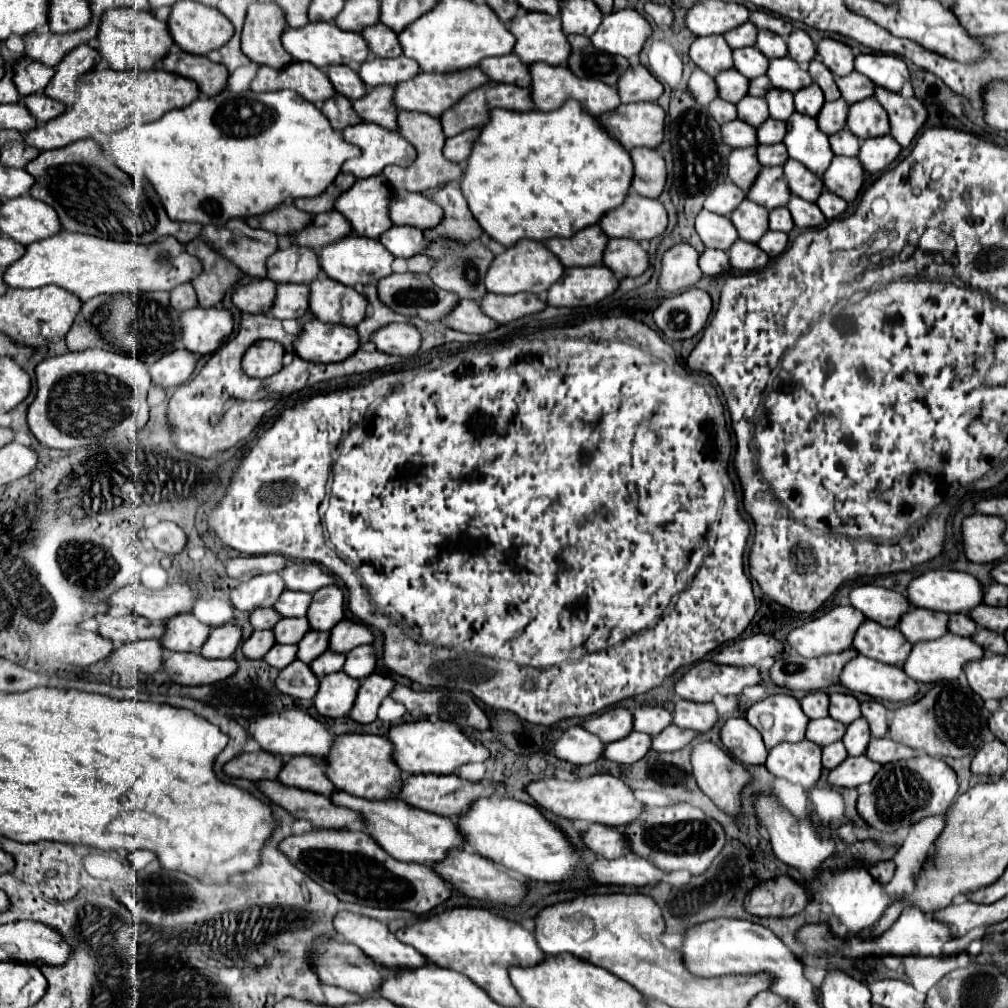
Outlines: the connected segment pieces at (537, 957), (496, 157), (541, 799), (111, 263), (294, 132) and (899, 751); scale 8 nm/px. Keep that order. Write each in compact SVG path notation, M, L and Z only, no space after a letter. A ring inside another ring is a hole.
M454 908L438 916L422 916L414 924L400 928L396 932L396 938L404 944L414 946L432 964L468 976L502 1006L520 1006L520 996L508 978L508 966L530 966L538 964L544 958L532 932L484 908Z
M568 100L560 110L552 112L494 110L468 158L462 178L462 194L484 232L510 248L522 238L570 238L574 232L598 224L606 212L624 202L632 176L634 166L628 150L622 148L618 140L610 138L578 100Z
M594 774L590 778L574 780L574 782L562 782L556 778L542 778L528 782L524 790L530 794L530 798L544 810L566 818L566 820L588 820L596 824L604 824L610 828L622 828L628 822L636 820L642 814L642 804L634 798L632 790L616 776L610 774Z
M58 232L50 238L38 240L30 246L26 246L26 254L22 260L6 268L4 272L4 282L10 288L40 288L46 284L56 284L72 294L76 294L82 302L98 296L98 294L134 294L134 292L156 292L156 290L172 290L178 284L192 282L198 274L202 274L202 264L198 258L190 256L178 240L172 236L164 236L156 240L150 246L144 244L134 244L134 242L114 242L114 240L104 240L96 236L86 236L86 234L74 234L74 232Z
M294 90L256 94L220 92L214 98L198 98L186 108L170 110L160 120L144 126L126 126L114 132L102 144L108 158L124 172L140 168L158 192L170 220L226 224L230 218L250 218L270 212L282 202L296 198L314 198L322 194L338 176L342 164L358 156L358 146L348 144L338 130L330 126L318 106L304 100Z
M888 736L884 738L874 738L868 744L866 756L878 764L888 764L894 760L904 760L904 758L914 758L918 756L918 750L912 750L904 744L898 744L894 740L890 740Z

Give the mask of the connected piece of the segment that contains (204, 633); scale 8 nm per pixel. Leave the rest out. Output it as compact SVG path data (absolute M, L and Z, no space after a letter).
M176 616L166 624L166 634L160 640L164 648L174 652L200 652L202 644L208 640L210 626L202 624L196 616Z

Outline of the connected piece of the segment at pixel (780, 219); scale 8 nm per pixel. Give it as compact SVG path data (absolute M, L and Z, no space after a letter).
M774 208L770 210L770 230L780 230L780 232L790 232L794 226L792 216L788 208Z

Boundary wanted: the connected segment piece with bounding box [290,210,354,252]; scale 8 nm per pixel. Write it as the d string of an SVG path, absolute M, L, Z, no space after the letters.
M324 212L324 214L318 214L314 216L314 222L310 228L290 236L292 244L298 244L298 246L306 246L306 248L312 248L312 250L320 250L326 242L334 242L334 240L340 240L342 236L350 236L354 232L350 232L350 224L348 220L340 214L340 212Z

